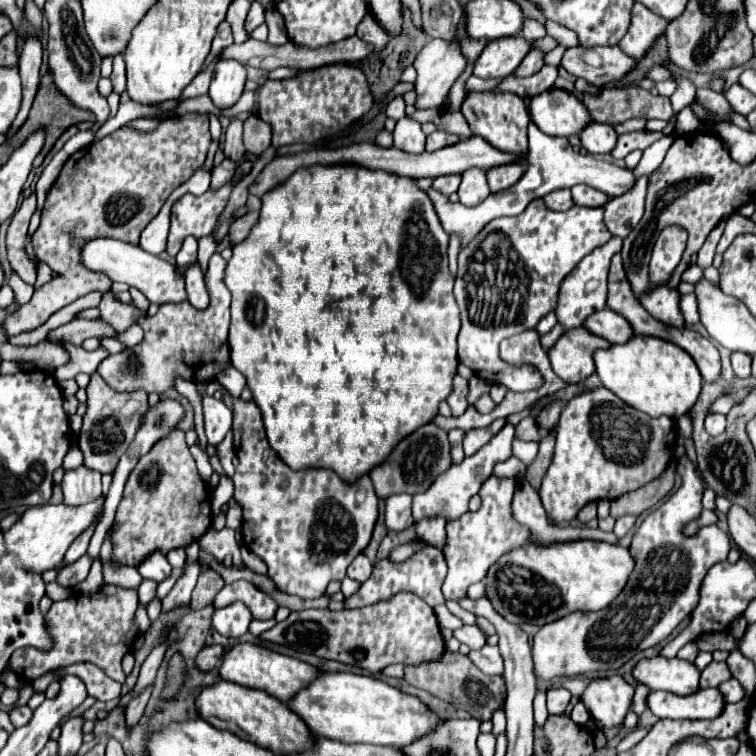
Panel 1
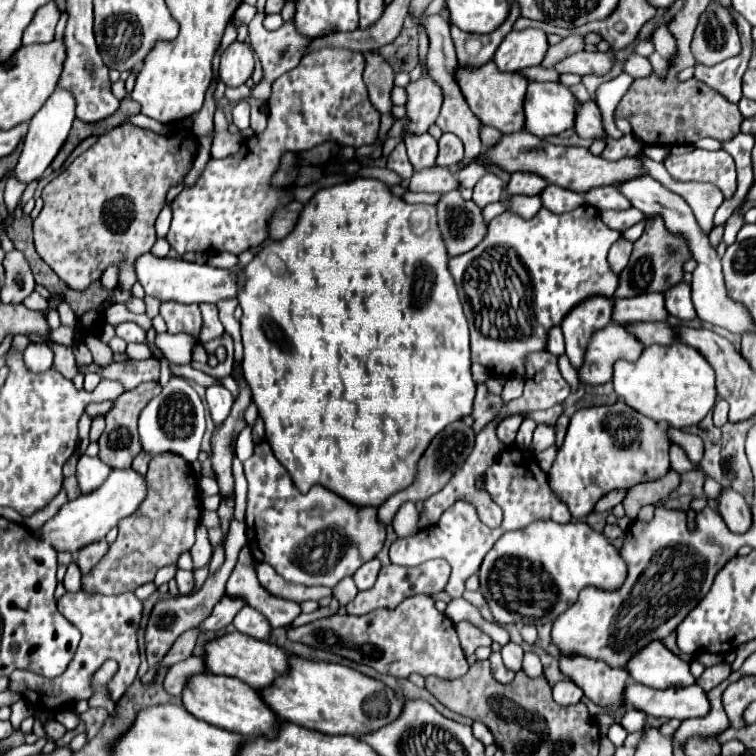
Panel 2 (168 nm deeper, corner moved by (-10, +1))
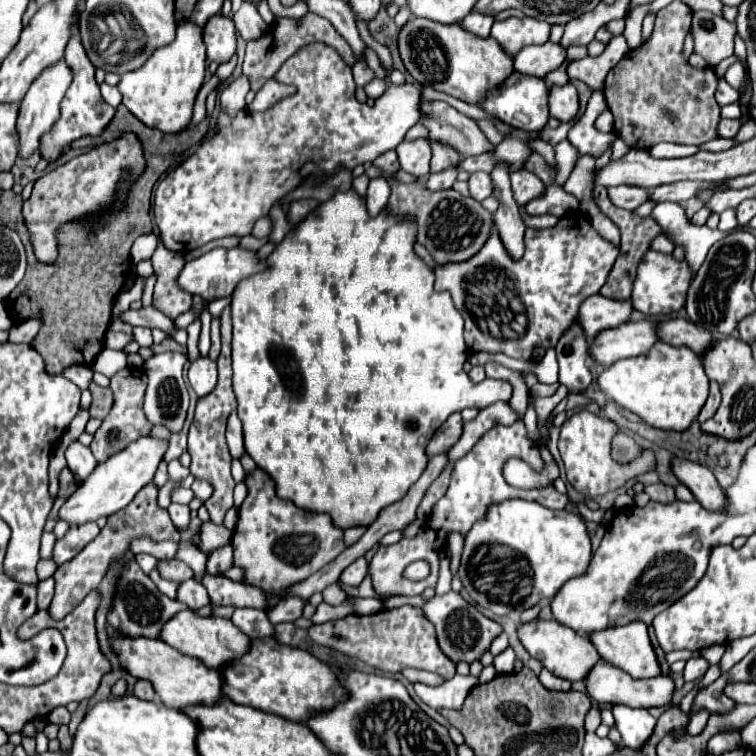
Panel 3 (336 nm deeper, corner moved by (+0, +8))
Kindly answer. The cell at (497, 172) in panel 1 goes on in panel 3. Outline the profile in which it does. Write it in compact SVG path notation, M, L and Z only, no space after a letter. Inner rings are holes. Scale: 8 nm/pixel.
M524 168L514 170L514 172L510 174L510 180L512 180L514 198L516 198L518 204L528 204L530 198L536 198L536 196L542 194L542 190L544 190L542 180L540 180L536 174L532 174L532 172L524 170Z

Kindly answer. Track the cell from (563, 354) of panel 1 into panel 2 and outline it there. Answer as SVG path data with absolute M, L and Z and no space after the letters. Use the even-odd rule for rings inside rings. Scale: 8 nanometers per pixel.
M610 323L600 333L594 333L578 377L582 383L602 385L612 379L612 367L620 359L636 361L644 351L644 343L628 329Z

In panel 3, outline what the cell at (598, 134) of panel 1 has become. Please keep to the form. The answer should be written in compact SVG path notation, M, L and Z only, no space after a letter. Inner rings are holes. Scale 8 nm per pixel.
M574 84L566 86L552 86L550 88L550 116L558 118L560 122L570 122L576 118L580 110L580 100Z

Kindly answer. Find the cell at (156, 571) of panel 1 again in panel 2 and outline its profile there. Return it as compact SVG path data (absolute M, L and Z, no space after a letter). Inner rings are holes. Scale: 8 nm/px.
M178 569L178 573L176 573L176 583L178 583L180 595L190 595L192 589L194 589L194 575L192 575L192 571L182 571L182 569Z

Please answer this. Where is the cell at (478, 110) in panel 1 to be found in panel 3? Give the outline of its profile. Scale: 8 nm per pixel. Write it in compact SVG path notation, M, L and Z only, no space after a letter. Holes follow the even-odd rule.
M426 18L410 20L398 34L398 48L406 70L418 84L428 84L438 92L446 92L468 104L482 104L490 90L498 88L512 72L512 58L494 42L494 38L478 38L466 34L458 24L442 26Z

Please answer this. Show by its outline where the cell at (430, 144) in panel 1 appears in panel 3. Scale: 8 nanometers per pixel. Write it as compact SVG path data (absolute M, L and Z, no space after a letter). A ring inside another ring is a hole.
M432 140L430 146L432 146L432 162L430 162L432 172L440 172L440 170L446 170L452 164L462 162L460 154L450 144L444 144L440 140Z

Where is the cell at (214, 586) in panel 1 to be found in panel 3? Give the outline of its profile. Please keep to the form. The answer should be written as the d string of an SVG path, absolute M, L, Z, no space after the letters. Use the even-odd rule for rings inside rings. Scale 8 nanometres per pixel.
M212 522L202 524L202 532L200 532L200 550L204 554L210 554L214 548L222 548L226 544L230 544L232 540L232 530L228 530L226 526L214 526Z

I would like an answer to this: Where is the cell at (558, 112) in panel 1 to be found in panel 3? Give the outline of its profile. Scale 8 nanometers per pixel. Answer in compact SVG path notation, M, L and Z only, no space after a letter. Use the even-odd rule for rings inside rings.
M514 72L502 84L500 90L494 90L494 94L490 94L490 102L486 102L486 106L482 106L482 108L514 128L520 128L526 132L538 132L548 124L548 118L550 118L548 96L550 96L550 88L546 86L546 82L542 78Z

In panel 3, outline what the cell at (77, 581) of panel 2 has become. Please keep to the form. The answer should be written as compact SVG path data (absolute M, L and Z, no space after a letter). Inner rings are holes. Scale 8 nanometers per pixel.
M46 578L46 580L38 582L38 606L40 606L40 610L50 606L52 596L54 596L54 586L56 586L54 578Z

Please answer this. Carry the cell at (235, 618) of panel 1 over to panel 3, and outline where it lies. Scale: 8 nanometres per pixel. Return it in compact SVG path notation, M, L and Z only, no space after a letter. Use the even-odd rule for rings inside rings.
M236 608L232 614L232 622L252 640L272 636L274 632L270 620L266 618L266 612L256 608Z

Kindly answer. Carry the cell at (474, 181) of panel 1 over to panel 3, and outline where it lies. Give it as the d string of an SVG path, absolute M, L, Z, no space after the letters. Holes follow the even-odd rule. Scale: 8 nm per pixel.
M474 172L468 180L468 188L470 188L470 196L476 200L484 200L492 194L492 180L490 174L486 172Z

